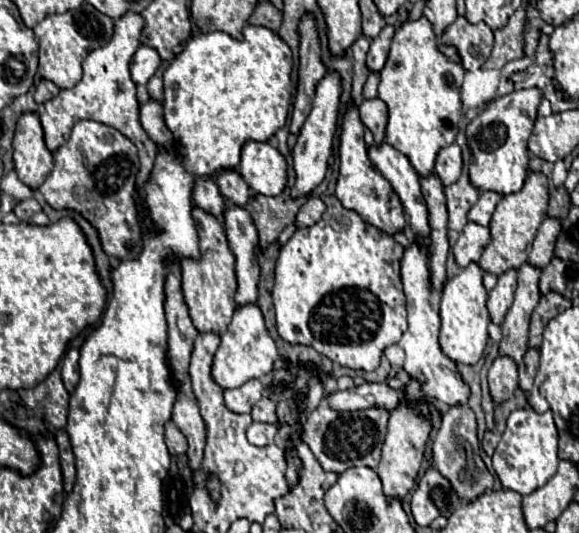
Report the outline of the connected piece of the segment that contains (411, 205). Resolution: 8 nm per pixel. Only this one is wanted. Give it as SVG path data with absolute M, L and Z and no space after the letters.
M388 143L370 145L368 157L398 193L406 213L406 221L414 235L422 237L422 241L428 243L430 227L426 223L426 205L422 203L420 181L414 167L410 167L410 161L400 151L394 151L394 147L390 147Z

